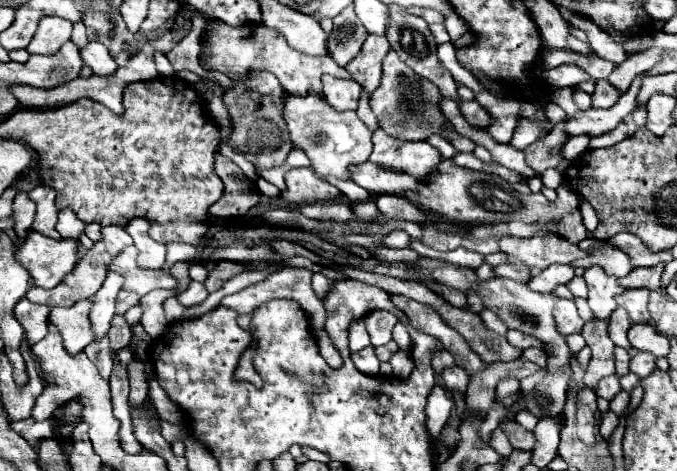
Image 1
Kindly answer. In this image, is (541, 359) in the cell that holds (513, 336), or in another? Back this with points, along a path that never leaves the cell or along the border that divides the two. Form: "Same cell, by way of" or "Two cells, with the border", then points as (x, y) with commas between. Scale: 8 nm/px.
Two cells, with the border (524, 351), (530, 347), (539, 347), (545, 349)

